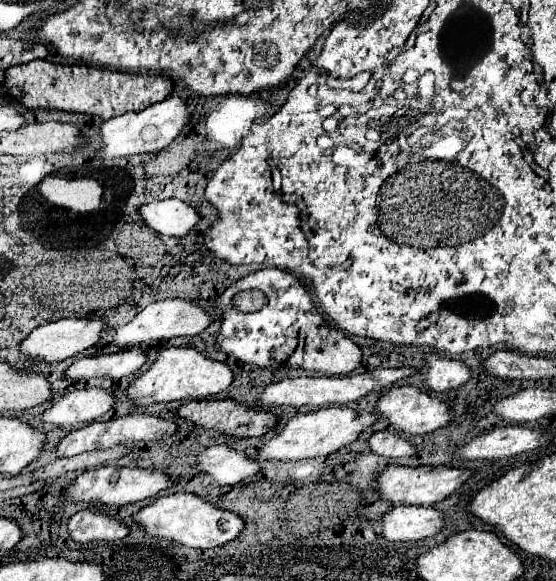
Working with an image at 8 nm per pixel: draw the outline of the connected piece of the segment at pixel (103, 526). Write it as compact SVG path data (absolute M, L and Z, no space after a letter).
M85 509L69 519L67 533L75 543L93 543L123 539L129 533L129 527L113 517Z

